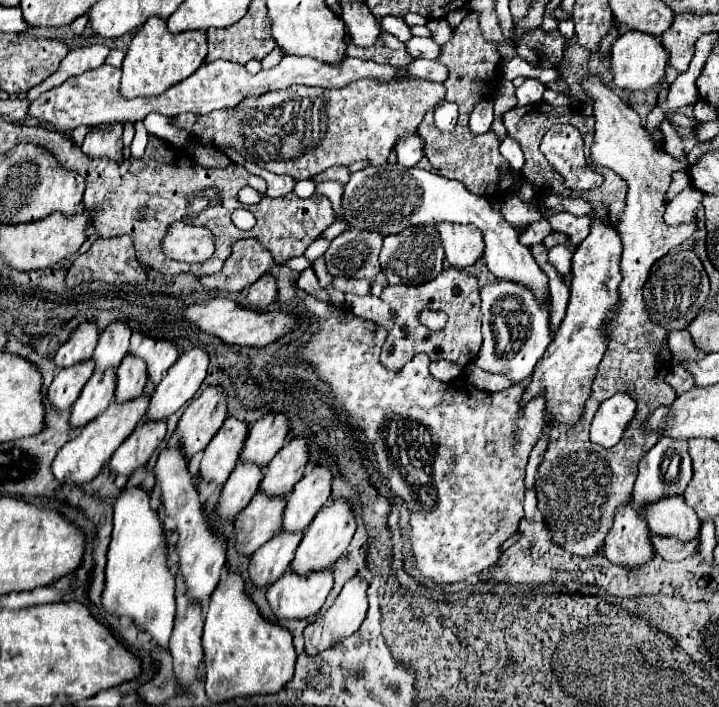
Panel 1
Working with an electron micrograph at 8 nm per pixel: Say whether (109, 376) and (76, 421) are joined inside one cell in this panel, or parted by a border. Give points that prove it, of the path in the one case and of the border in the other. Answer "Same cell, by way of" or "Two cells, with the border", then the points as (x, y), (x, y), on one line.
Same cell, by way of (83, 415)

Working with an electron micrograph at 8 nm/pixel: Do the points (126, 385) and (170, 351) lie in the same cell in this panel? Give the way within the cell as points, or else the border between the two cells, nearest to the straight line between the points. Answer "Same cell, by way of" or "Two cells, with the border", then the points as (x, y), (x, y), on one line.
Two cells, with the border (128, 355), (136, 356), (137, 358), (143, 360), (143, 362), (146, 364), (148, 385), (150, 387)

